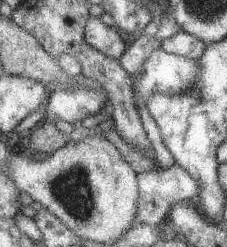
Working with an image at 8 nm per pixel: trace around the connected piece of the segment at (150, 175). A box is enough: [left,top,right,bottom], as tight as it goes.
[135,163,200,226]

